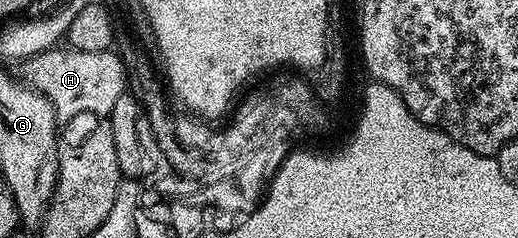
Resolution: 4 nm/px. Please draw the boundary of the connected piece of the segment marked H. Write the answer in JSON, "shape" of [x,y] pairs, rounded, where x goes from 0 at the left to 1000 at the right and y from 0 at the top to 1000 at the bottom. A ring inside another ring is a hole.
{"shape":[[[114,189],[95,214],[69,223],[60,248],[48,252],[41,282],[42,345],[87,399],[104,462],[104,496],[114,508],[149,483],[210,487],[216,441],[224,441],[224,408],[245,378],[241,282],[234,239],[218,210],[162,223]]]}

